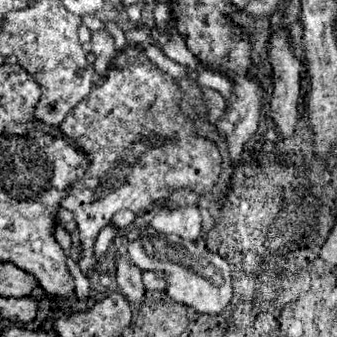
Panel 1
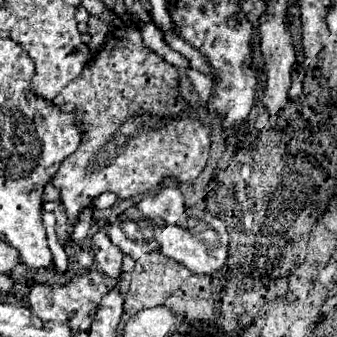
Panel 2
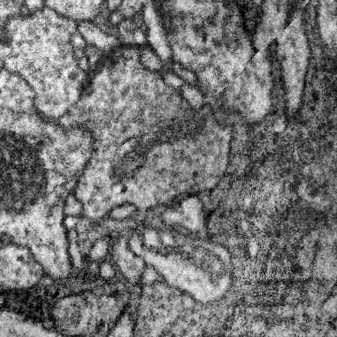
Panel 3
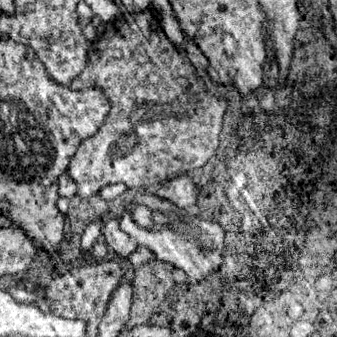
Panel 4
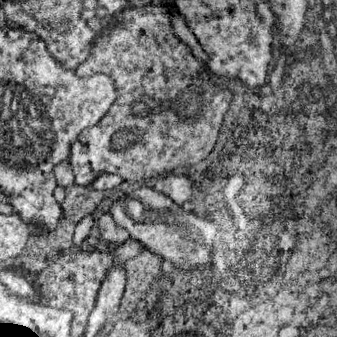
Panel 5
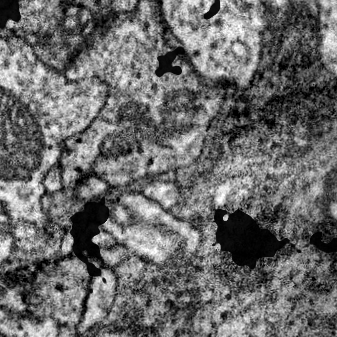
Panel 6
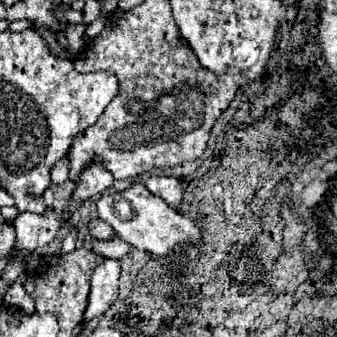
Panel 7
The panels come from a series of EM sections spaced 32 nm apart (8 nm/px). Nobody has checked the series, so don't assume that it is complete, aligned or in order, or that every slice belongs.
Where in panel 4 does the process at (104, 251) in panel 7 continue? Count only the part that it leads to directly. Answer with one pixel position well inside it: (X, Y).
(141, 255)

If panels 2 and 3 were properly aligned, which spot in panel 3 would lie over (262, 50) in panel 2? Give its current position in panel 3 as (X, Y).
(277, 56)

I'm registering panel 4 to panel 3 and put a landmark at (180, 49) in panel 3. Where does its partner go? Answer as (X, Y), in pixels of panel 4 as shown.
(185, 15)

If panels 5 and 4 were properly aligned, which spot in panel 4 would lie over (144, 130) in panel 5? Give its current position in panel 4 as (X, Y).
(145, 135)

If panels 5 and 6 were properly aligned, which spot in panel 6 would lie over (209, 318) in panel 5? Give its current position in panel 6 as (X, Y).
(197, 325)

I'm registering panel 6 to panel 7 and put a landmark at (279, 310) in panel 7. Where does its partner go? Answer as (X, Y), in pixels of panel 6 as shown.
(277, 310)

